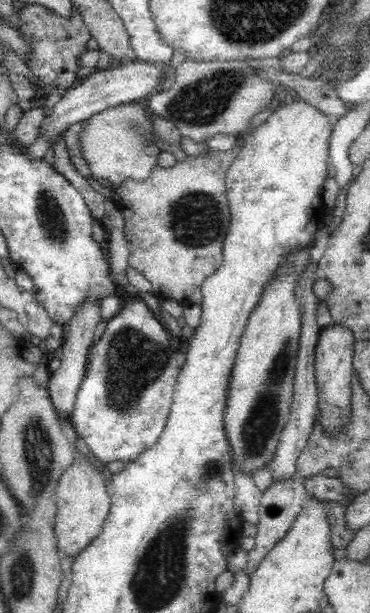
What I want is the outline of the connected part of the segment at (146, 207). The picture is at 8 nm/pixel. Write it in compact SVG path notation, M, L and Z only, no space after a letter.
M236 137L235 147L227 151L210 151L204 156L188 156L188 159L185 161L178 161L174 166L171 167L161 167L160 165L154 166L153 171L150 172L148 178L138 181L138 180L124 180L124 183L119 185L120 193L119 199L115 201L115 205L118 207L118 210L122 213L124 217L124 236L126 237L126 242L128 242L129 248L129 266L135 268L138 272L142 273L146 280L152 283L155 294L160 299L174 299L177 300L180 304L202 304L203 296L201 295L201 288L203 280L210 276L218 267L223 260L223 250L222 250L222 240L226 238L226 228L230 226L230 209L228 206L227 196L225 193L225 178L230 168L230 165L233 163L235 156L240 152L242 145L244 144L244 138Z

